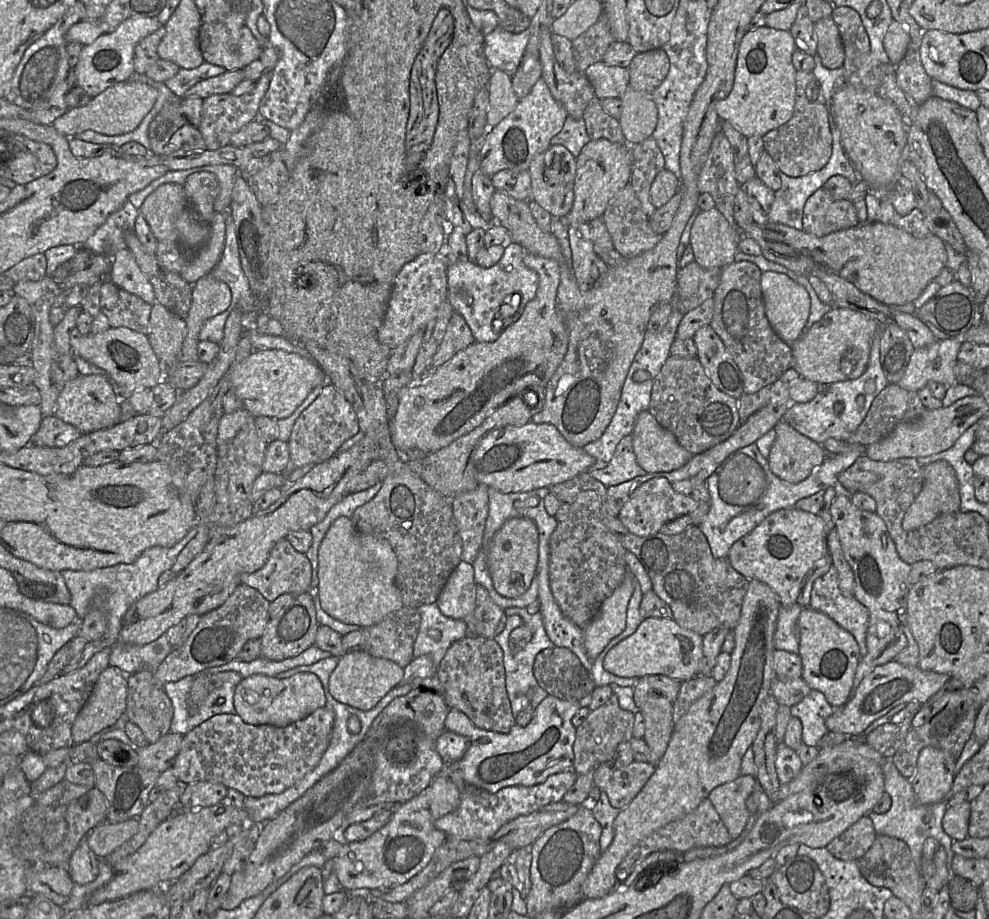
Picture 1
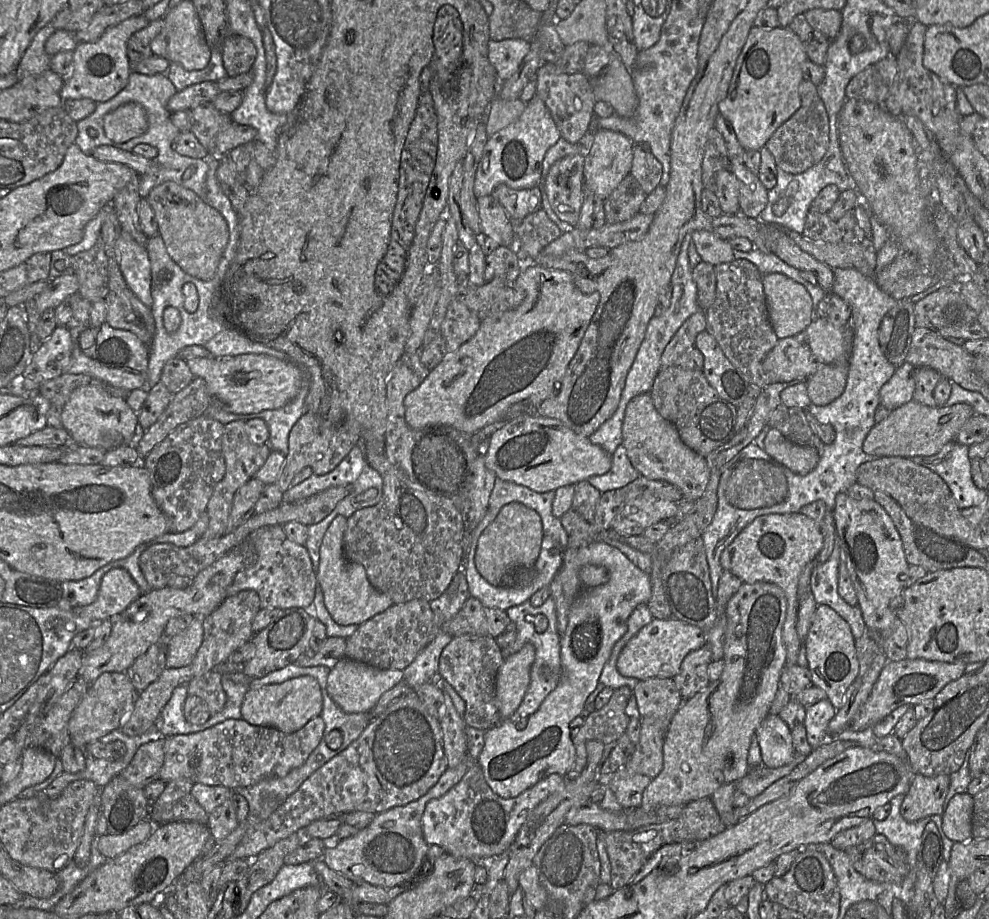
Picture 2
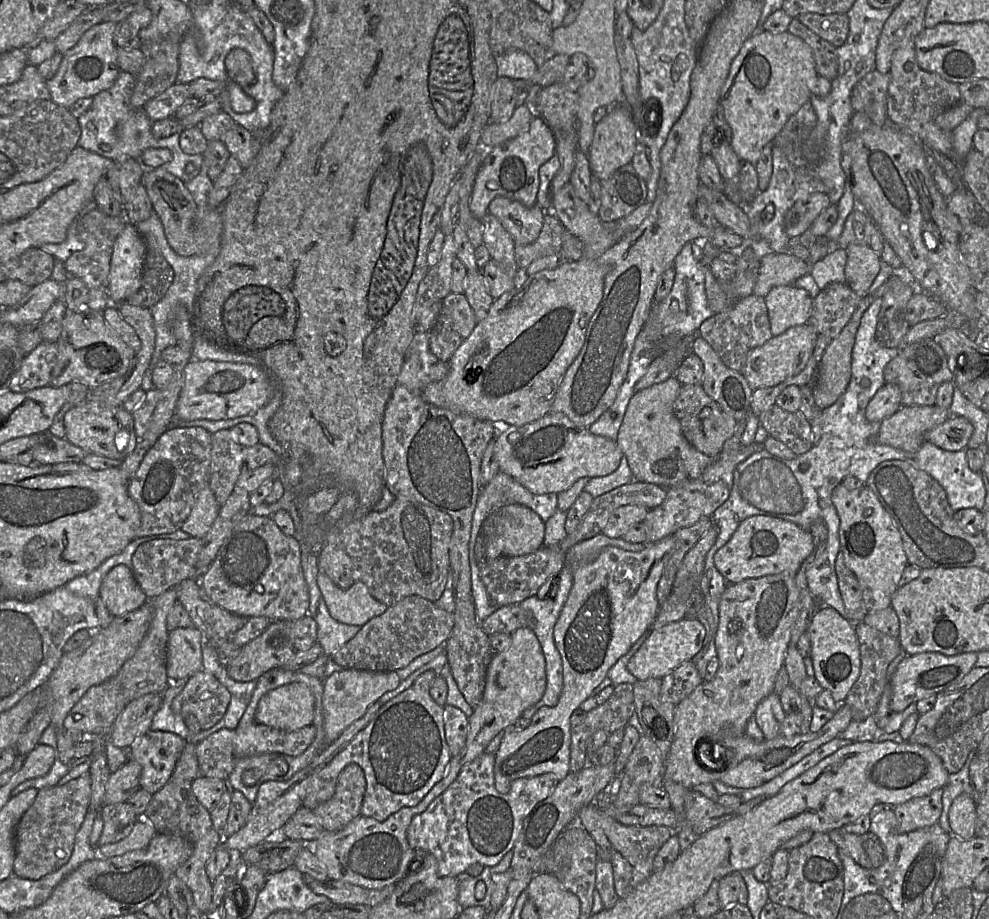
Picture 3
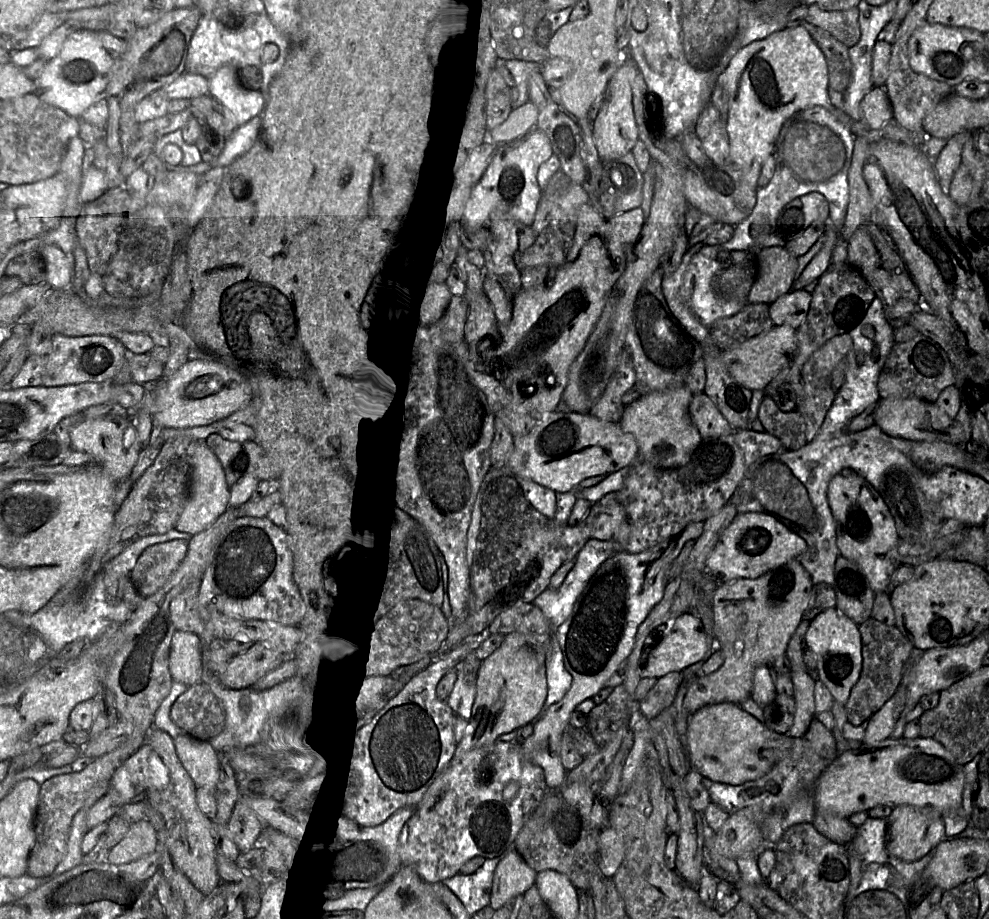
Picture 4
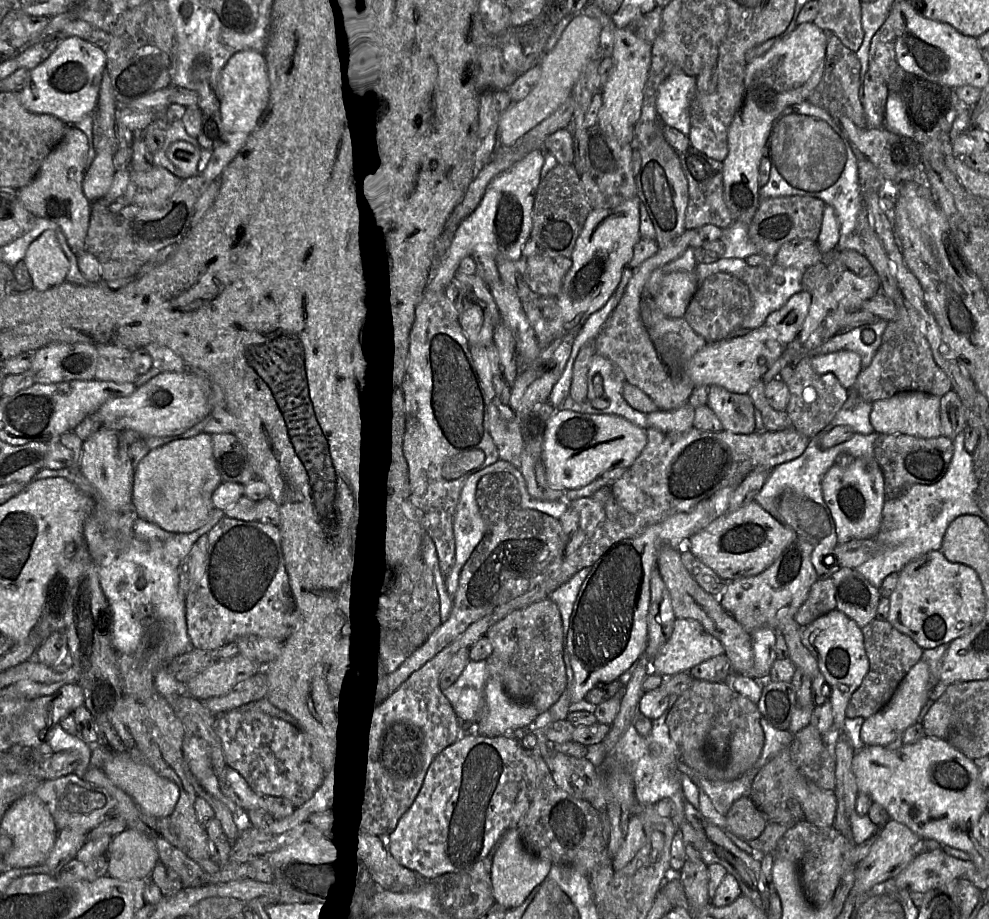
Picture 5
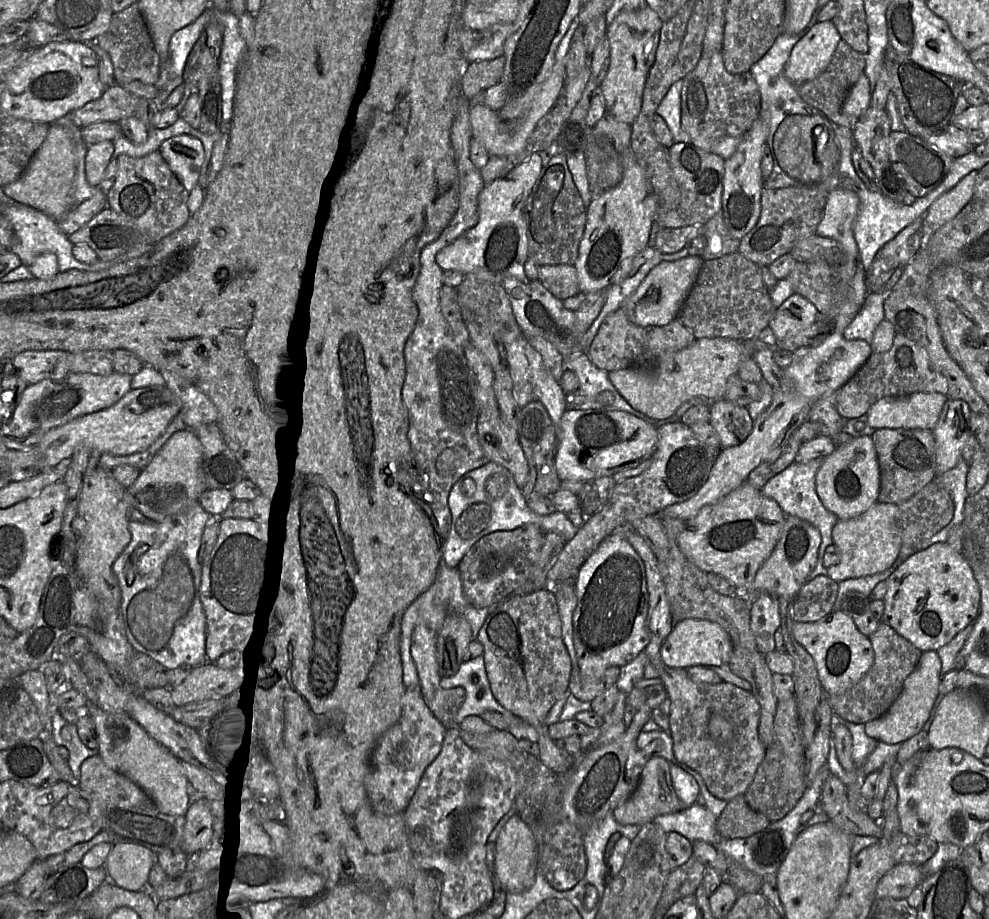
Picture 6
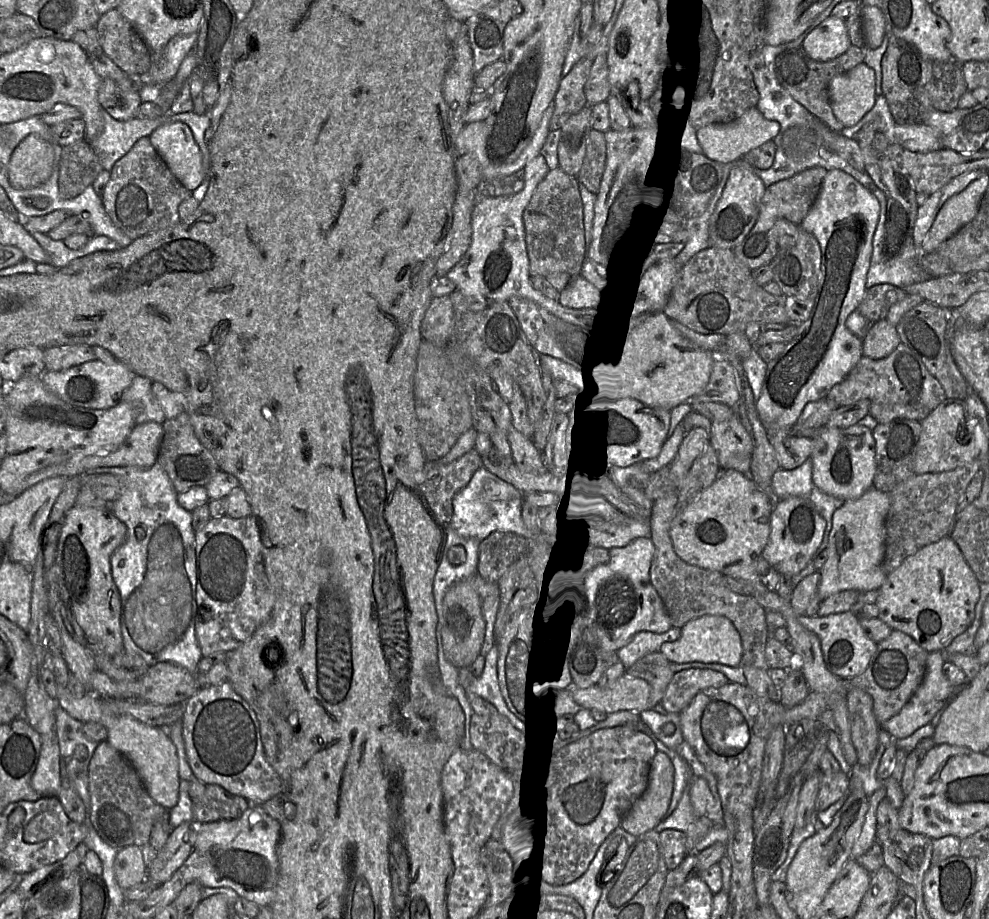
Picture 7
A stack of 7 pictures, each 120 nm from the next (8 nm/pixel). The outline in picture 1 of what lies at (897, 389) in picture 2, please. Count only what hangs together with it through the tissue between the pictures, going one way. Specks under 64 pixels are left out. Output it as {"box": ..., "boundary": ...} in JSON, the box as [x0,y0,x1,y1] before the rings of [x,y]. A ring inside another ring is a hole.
{"box":[897,336,962,391],"boundary":[[[953,336],[916,348],[897,385],[906,390],[918,391],[930,381],[939,382],[946,387],[957,384],[954,368],[962,343],[961,337]]]}

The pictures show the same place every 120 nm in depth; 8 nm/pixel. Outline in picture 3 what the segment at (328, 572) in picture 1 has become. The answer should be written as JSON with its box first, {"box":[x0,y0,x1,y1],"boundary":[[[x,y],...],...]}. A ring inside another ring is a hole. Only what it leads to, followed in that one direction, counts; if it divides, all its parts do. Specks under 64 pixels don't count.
{"box":[317,571,388,627],"boundary":[[[319,571],[317,584],[330,615],[338,622],[361,627],[370,619],[383,614],[388,608],[375,599],[361,581],[342,589]]]}

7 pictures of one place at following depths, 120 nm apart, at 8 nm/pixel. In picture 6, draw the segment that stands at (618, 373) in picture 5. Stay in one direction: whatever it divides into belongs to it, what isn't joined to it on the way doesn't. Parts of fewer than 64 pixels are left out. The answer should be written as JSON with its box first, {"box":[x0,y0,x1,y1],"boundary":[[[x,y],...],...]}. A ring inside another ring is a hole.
{"box":[562,353,660,426],"boundary":[[[587,353],[570,354],[562,360],[565,371],[574,372],[579,379],[579,391],[587,397],[596,398],[601,392],[610,392],[614,396],[612,405],[605,406],[609,410],[628,412],[638,418],[658,426],[660,420],[652,419],[632,408],[619,394],[608,377],[608,372],[596,367]]]}

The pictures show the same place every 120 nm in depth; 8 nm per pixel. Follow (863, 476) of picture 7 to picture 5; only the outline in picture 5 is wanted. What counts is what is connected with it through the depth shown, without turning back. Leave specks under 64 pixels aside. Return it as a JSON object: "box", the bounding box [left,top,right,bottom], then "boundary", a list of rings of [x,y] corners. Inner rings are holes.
{"box":[822,458,885,544],"boundary":[[[855,458],[845,468],[832,465],[822,479],[822,493],[835,523],[839,544],[873,538],[878,534],[885,503],[885,481],[875,458]]]}

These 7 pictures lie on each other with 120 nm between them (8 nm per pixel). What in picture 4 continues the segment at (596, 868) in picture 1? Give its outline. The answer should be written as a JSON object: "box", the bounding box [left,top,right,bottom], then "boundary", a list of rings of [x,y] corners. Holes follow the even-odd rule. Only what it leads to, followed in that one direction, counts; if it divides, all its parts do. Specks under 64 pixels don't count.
{"box":[683,558,812,715],"boundary":[[[798,558],[774,568],[755,579],[738,578],[720,582],[712,595],[714,625],[712,637],[714,649],[718,648],[724,656],[721,667],[706,676],[697,677],[690,685],[684,698],[683,707],[691,715],[700,708],[723,702],[740,705],[751,697],[754,671],[761,665],[772,665],[774,660],[786,653],[788,642],[802,620],[812,592],[812,579]]]}

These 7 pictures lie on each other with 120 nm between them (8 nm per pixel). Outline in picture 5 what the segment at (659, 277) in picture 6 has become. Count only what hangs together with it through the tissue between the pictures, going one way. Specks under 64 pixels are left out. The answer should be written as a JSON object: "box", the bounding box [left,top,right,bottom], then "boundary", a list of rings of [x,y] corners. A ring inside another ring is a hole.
{"box":[654,271,698,317],"boundary":[[[677,271],[665,275],[654,300],[668,317],[684,317],[687,306],[698,288],[694,271]]]}

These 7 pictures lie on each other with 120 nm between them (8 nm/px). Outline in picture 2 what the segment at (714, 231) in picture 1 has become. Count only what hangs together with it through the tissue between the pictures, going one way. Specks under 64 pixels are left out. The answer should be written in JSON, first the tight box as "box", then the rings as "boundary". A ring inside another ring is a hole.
{"box":[692,230,735,266],"boundary":[[[696,230],[692,232],[692,242],[695,244],[702,261],[714,266],[731,262],[735,259],[733,254],[734,249],[729,241],[712,232]]]}

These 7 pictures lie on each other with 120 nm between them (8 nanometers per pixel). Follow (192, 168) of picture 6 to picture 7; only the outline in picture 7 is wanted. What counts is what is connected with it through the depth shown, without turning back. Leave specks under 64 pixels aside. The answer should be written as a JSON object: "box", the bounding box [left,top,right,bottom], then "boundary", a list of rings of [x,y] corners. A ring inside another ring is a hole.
{"box":[149,121,204,192],"boundary":[[[178,121],[158,127],[149,140],[177,180],[193,192],[204,181],[202,154],[190,128]]]}

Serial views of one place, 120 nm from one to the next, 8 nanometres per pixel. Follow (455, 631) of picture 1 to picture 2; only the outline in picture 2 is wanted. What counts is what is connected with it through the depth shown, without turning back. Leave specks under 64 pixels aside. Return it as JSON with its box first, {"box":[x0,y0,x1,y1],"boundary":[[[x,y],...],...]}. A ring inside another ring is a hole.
{"box":[403,565,470,688],"boundary":[[[464,565],[456,572],[446,591],[437,599],[430,601],[435,623],[442,625],[451,620],[470,597],[464,573]],[[439,632],[438,635],[416,656],[414,661],[403,670],[404,680],[411,688],[435,681],[439,676],[439,661],[443,649],[453,636]]]}

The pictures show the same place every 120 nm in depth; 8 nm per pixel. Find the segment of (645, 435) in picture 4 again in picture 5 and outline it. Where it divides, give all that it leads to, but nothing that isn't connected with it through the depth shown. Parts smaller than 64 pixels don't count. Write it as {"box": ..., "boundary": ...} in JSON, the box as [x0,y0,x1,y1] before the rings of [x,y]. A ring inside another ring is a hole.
{"box":[646,404,695,433],"boundary":[[[689,404],[674,409],[646,414],[648,428],[656,428],[666,433],[684,433],[693,427],[695,409]]]}

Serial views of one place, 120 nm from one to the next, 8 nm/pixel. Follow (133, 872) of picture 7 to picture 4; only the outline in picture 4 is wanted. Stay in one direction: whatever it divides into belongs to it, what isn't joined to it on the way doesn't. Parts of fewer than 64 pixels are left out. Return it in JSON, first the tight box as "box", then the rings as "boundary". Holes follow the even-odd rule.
{"box":[107,819,157,865],"boundary":[[[146,819],[130,825],[125,836],[113,846],[107,862],[115,865],[129,863],[155,852],[157,849],[157,833]]]}

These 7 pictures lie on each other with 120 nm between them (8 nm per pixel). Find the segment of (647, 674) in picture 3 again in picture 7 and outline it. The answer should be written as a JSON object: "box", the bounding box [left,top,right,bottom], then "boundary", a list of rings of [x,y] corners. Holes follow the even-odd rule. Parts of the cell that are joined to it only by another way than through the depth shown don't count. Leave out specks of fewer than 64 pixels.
{"box":[659,615,743,666],"boundary":[[[719,615],[702,616],[689,621],[680,630],[681,635],[676,641],[663,643],[659,650],[670,663],[701,662],[739,666],[743,652],[741,638],[728,618]]]}

